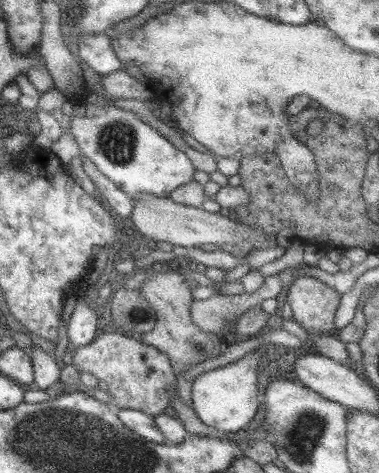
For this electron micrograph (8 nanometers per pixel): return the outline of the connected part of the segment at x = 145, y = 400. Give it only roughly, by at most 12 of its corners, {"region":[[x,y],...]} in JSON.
{"region":[[105,333],[72,353],[111,406],[170,413],[176,374],[167,356]]}

